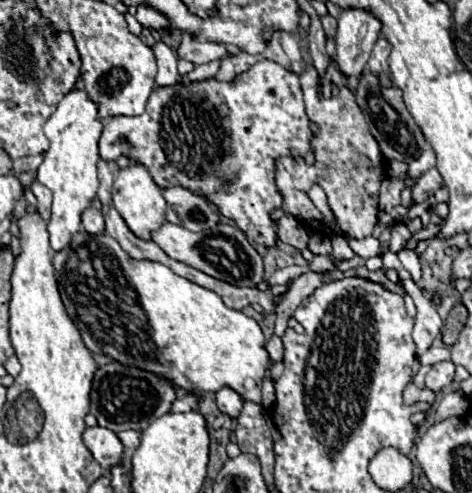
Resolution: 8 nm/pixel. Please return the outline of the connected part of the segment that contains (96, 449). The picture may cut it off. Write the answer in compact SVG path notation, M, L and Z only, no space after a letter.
M100 426L86 428L84 444L88 446L88 450L92 452L94 460L104 470L110 470L112 466L116 466L122 460L122 456L124 456L124 444L108 428L100 428Z

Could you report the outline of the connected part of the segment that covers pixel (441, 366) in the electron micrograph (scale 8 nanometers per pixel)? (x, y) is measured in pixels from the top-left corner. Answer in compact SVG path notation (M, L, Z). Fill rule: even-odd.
M450 360L438 362L432 364L430 372L426 374L426 388L440 392L446 384L452 384L452 380L454 380L454 364Z

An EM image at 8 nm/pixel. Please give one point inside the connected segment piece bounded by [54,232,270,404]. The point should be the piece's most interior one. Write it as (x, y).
(141, 314)

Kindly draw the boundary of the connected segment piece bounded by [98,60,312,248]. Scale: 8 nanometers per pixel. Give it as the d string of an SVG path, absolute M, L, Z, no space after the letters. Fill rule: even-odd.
M260 60L244 74L238 74L232 82L212 78L190 84L176 82L174 86L156 86L142 116L112 116L104 122L98 148L104 160L118 160L120 156L126 156L132 162L142 164L160 188L182 186L192 190L214 204L222 216L234 220L252 242L276 248L278 220L272 220L272 212L282 206L282 194L276 188L274 162L282 156L306 156L310 150L310 138L310 120L304 110L298 76L272 60Z

